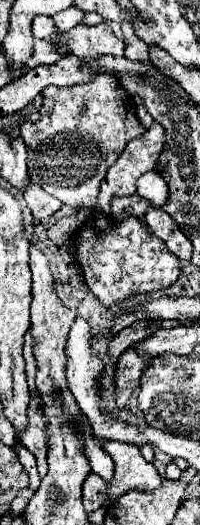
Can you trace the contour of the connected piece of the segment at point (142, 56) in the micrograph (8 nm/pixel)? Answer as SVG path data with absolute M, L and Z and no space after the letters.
M129 21L121 23L121 31L123 31L123 41L125 41L125 57L131 59L131 61L151 63L149 47L145 47L145 43L141 43L141 39L137 39Z

